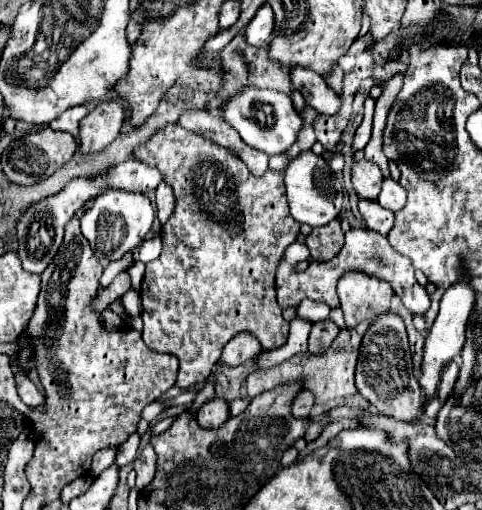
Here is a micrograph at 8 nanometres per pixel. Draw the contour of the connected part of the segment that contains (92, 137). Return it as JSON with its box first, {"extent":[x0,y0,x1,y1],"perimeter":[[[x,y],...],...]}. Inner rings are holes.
{"extent":[79,102,125,154],"perimeter":[[[117,102],[97,104],[95,110],[81,120],[81,134],[79,134],[81,152],[93,154],[107,148],[119,136],[123,116],[125,110]]]}

